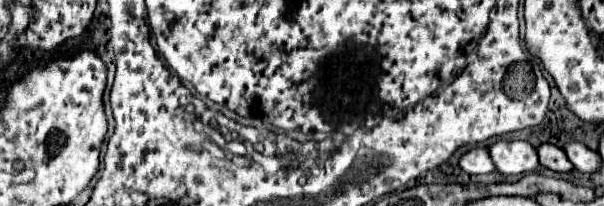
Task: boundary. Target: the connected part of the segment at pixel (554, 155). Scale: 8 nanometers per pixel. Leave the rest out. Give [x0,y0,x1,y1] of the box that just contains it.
[537,143,573,173]

